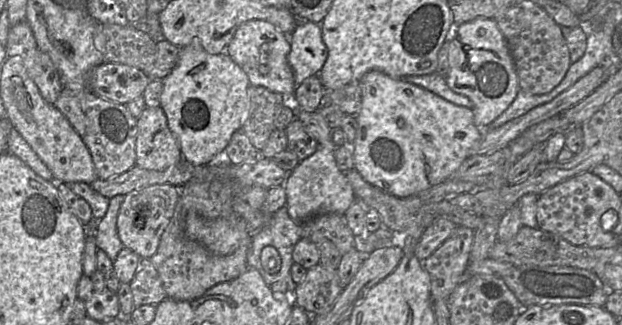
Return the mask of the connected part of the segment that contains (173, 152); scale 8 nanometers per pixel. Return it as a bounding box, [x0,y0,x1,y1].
[136,106,183,170]

